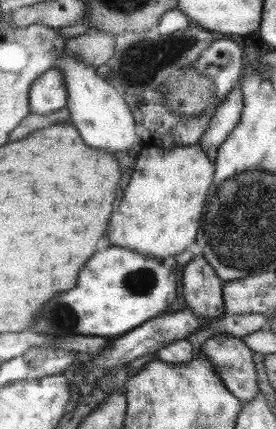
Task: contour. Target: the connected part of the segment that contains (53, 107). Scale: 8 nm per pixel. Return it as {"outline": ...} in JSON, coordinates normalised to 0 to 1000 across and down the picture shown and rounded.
{"outline":[[[207,156],[159,168],[120,193],[109,219],[116,261],[141,268],[199,266],[250,242],[243,193]]]}

